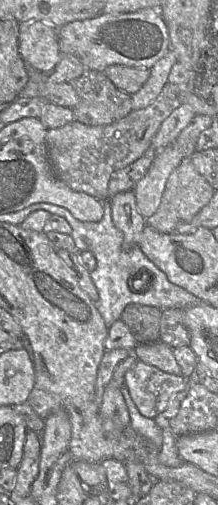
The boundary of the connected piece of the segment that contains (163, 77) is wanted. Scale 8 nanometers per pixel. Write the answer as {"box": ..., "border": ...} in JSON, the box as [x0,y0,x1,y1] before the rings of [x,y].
{"box":[131,50,176,110],"border":[[[171,50],[159,59],[150,68],[150,76],[139,91],[131,95],[132,109],[139,110],[152,103],[160,94],[163,86],[168,82],[171,67],[175,64],[176,57]]]}

